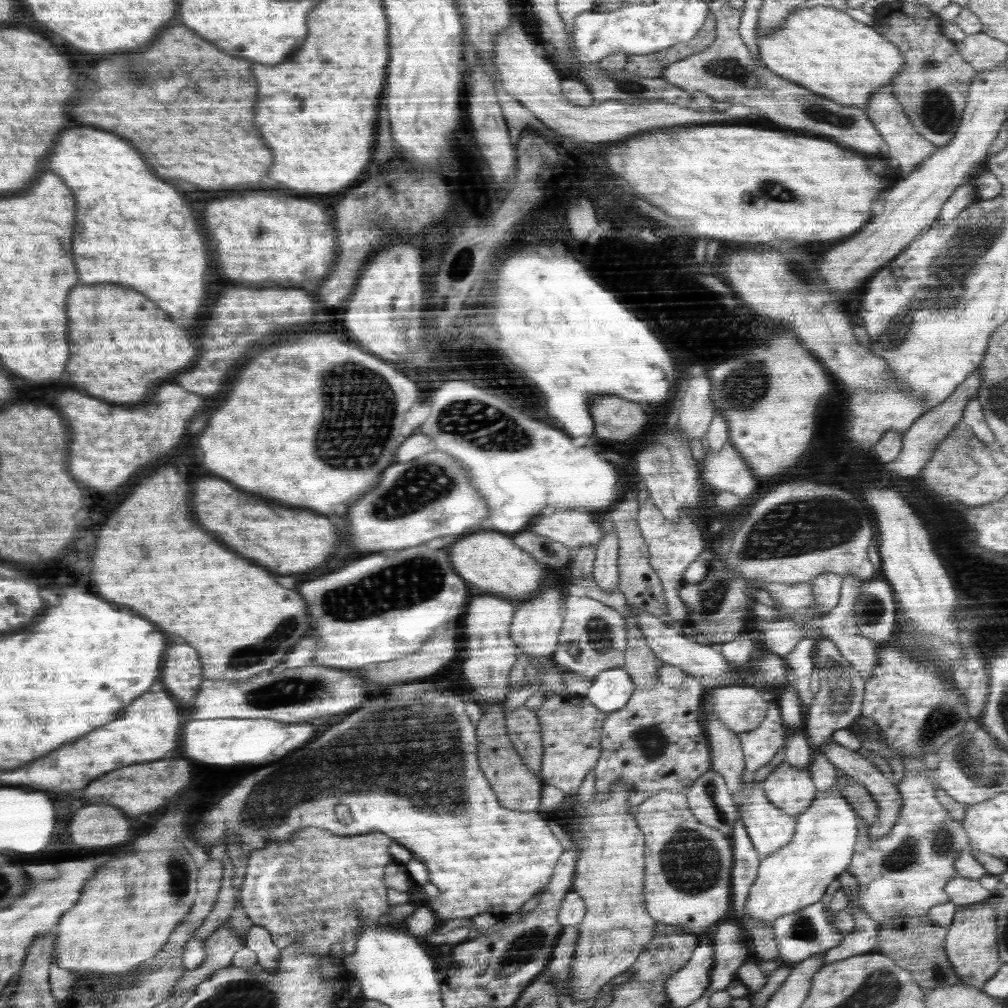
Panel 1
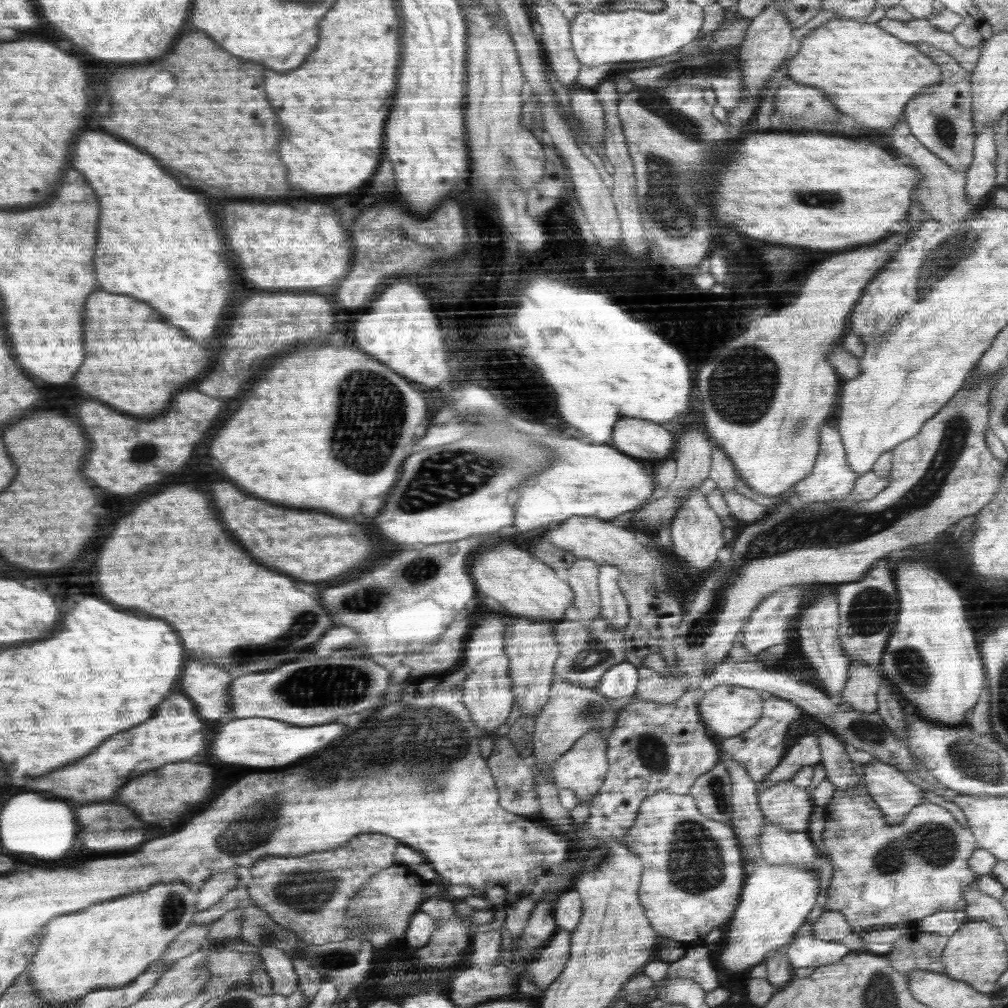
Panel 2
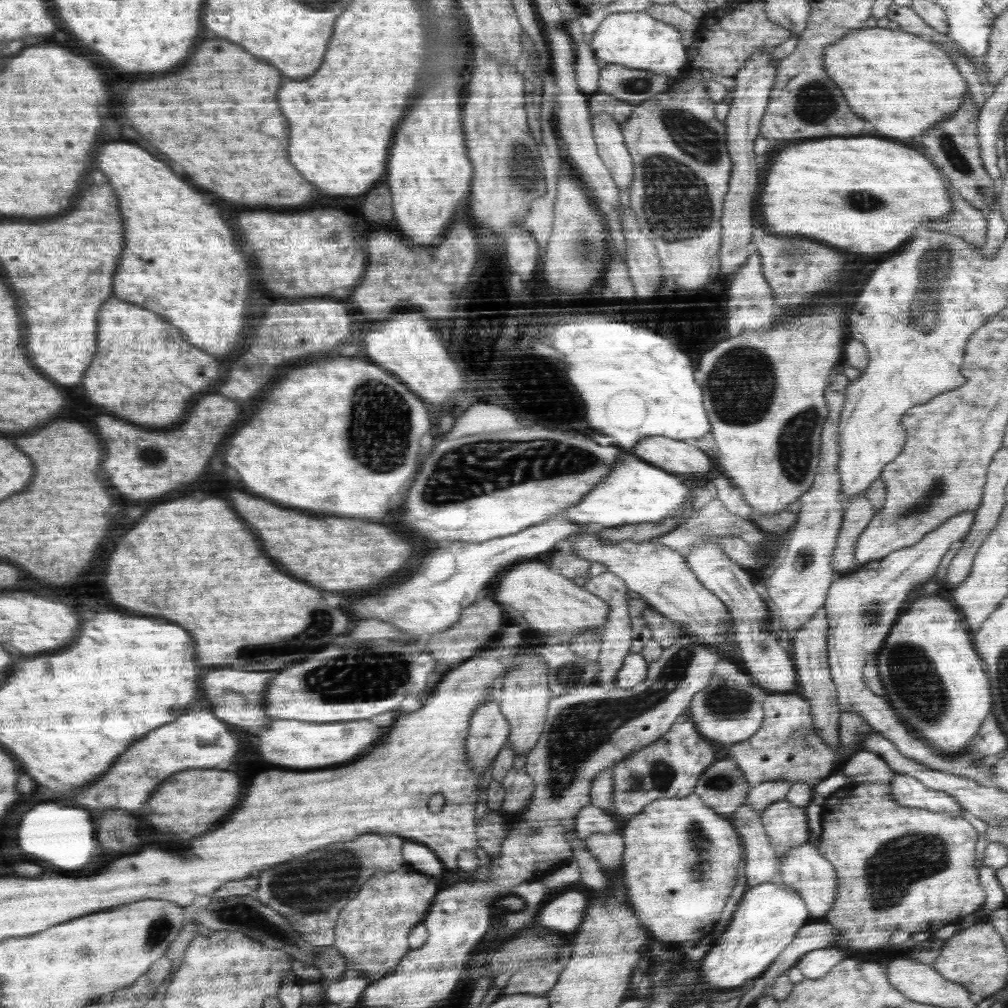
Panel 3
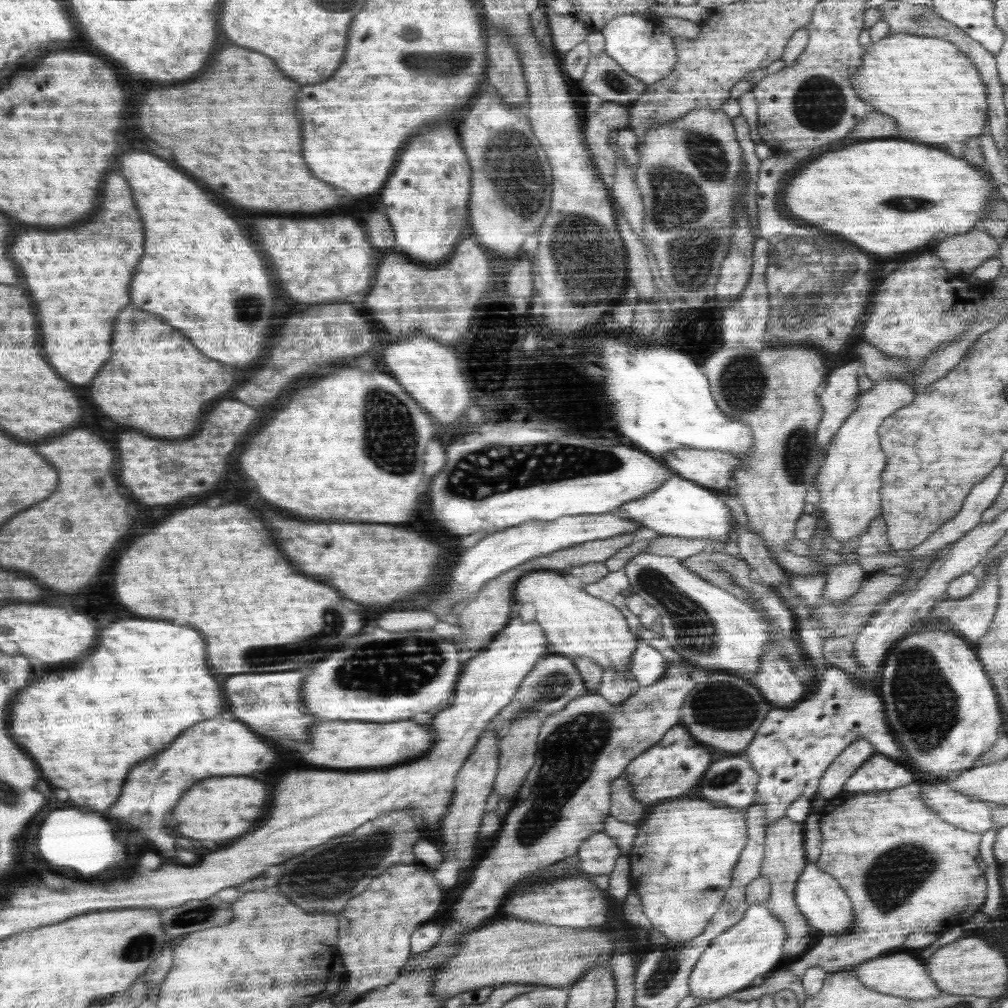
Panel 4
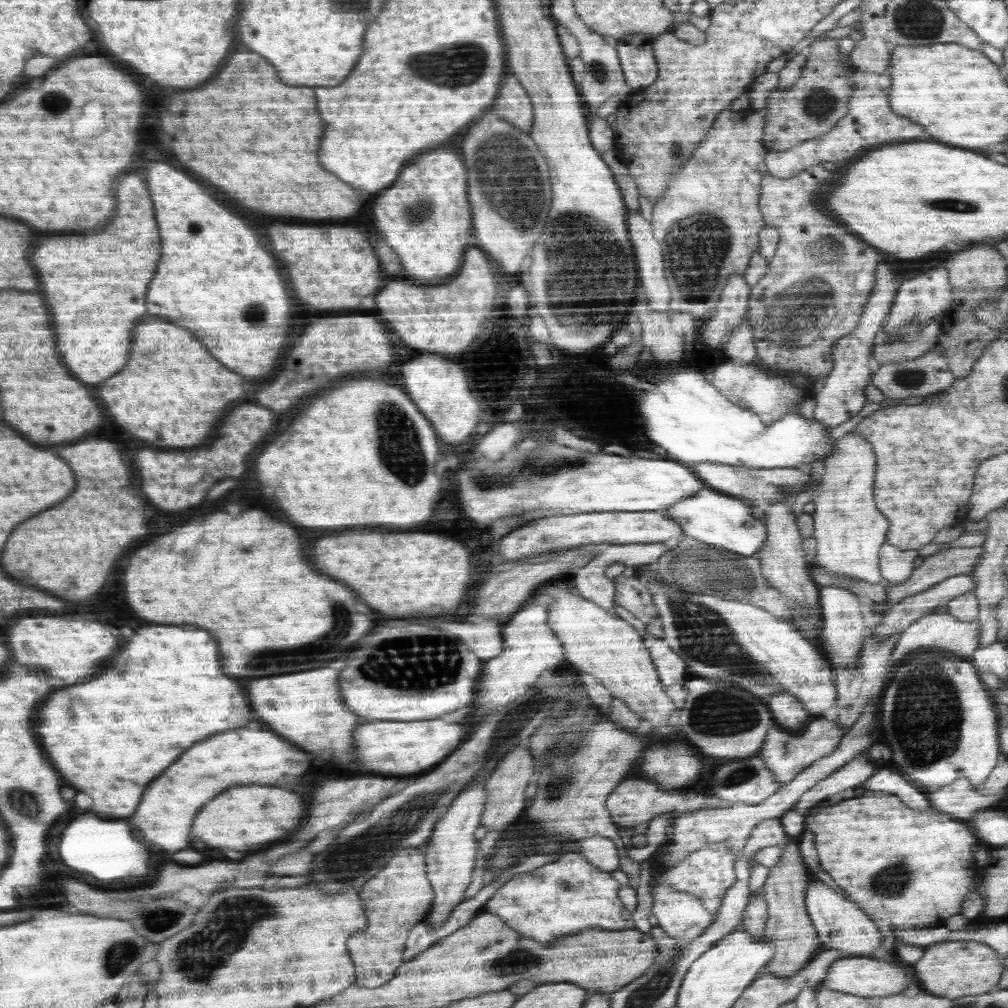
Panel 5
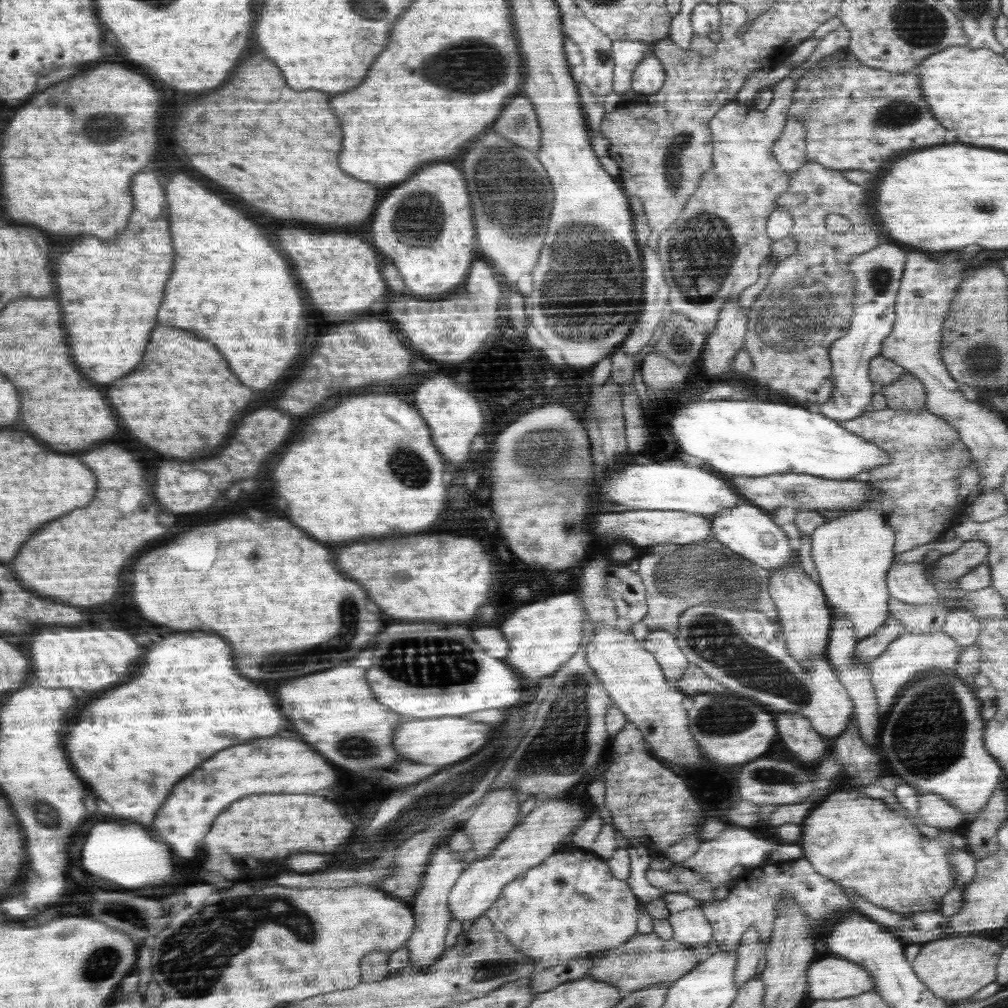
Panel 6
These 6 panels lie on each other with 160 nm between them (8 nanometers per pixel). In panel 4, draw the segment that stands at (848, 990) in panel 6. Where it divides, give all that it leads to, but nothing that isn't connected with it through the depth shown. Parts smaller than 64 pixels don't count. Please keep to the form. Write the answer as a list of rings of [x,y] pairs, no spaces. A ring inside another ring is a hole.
[[[910,952],[884,954],[880,957],[872,958],[852,967],[852,972],[860,982],[863,982],[872,990],[896,995],[897,997],[923,1001],[926,998],[941,994],[942,991],[928,974],[924,962],[917,956],[910,956]]]

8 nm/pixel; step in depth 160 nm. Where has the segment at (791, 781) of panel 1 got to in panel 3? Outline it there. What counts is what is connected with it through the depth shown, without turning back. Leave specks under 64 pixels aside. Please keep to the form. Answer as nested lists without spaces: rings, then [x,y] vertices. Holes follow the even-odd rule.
[[[786,798],[768,805],[761,814],[761,821],[778,860],[784,858],[792,848],[808,842],[810,832],[804,809]]]

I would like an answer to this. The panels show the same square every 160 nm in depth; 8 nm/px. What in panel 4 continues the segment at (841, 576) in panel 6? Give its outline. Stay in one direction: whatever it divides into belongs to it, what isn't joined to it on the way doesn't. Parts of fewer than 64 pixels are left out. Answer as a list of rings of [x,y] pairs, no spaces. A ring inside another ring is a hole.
[[[882,378],[873,384],[871,390],[860,392],[856,398],[858,401],[857,409],[850,413],[844,421],[835,438],[826,446],[827,454],[824,459],[822,470],[817,473],[816,490],[820,494],[820,501],[817,505],[819,514],[822,515],[824,524],[829,528],[831,536],[838,542],[845,543],[856,538],[858,535],[864,536],[870,521],[882,512],[882,486],[885,466],[888,465],[888,456],[883,450],[882,442],[879,437],[880,426],[891,416],[905,406],[912,405],[916,401],[918,394],[908,382],[896,380],[896,378]]]

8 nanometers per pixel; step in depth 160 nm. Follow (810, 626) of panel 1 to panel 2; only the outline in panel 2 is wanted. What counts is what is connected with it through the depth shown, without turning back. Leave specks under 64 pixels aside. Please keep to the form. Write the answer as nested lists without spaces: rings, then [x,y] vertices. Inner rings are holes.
[[[852,661],[847,675],[849,677],[840,694],[840,704],[850,705],[852,709],[869,713],[876,711],[876,693],[883,683],[886,683],[880,668],[867,667],[862,661]]]

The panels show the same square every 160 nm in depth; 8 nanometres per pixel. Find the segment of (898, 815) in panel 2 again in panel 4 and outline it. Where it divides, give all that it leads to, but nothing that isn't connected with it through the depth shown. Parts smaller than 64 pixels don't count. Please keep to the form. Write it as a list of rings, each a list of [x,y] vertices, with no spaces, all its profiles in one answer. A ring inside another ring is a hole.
[[[949,780],[922,783],[920,790],[925,805],[956,828],[983,834],[993,827],[990,805],[995,803],[985,803],[952,790]]]

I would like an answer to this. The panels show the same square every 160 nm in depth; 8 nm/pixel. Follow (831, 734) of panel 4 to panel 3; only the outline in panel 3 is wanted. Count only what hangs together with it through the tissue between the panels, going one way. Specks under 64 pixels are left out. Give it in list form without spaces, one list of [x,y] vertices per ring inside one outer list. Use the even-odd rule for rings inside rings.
[[[963,512],[956,517],[943,522],[938,529],[928,533],[918,544],[904,547],[879,559],[880,565],[876,569],[865,567],[856,572],[836,578],[830,588],[830,596],[823,606],[827,612],[829,629],[827,632],[827,656],[831,677],[836,685],[839,714],[842,711],[852,711],[870,723],[872,730],[890,739],[896,748],[909,759],[925,764],[928,768],[957,774],[978,782],[987,787],[995,786],[995,772],[980,761],[973,761],[970,747],[962,754],[943,755],[930,743],[917,737],[913,730],[899,717],[895,708],[886,698],[879,696],[866,685],[864,668],[869,656],[875,656],[880,651],[884,638],[889,636],[890,628],[895,626],[900,608],[904,600],[913,592],[916,584],[927,582],[935,574],[941,574],[938,564],[952,543],[960,542],[965,534],[975,524],[975,512]],[[798,692],[768,695],[768,722],[760,726],[756,738],[728,746],[729,757],[738,763],[748,784],[758,786],[766,781],[784,779],[790,786],[806,783],[814,788],[837,770],[838,756],[819,734],[815,733],[814,713],[810,702]]]

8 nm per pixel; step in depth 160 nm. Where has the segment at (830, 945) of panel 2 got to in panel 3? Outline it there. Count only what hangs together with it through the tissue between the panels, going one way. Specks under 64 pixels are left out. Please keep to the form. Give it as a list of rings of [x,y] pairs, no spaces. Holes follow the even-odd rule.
[[[828,947],[807,952],[796,966],[806,980],[818,980],[828,975],[839,962],[847,958],[847,952],[838,947]]]

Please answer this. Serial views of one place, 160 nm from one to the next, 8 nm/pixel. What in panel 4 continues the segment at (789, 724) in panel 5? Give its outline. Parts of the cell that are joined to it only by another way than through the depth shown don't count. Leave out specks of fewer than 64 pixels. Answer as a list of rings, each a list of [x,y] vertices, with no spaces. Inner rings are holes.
[[[778,643],[764,652],[759,660],[759,673],[753,681],[774,707],[793,707],[807,695],[806,686],[801,683],[789,660],[782,654]]]

